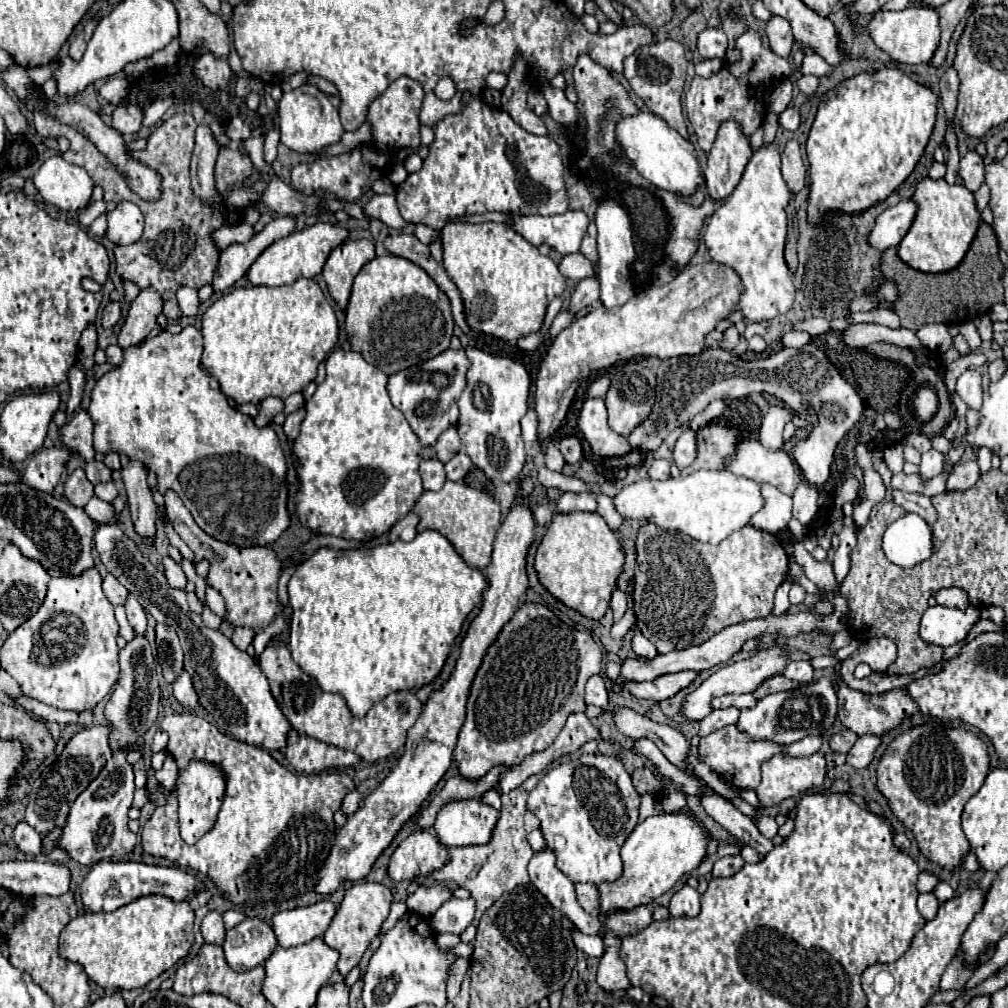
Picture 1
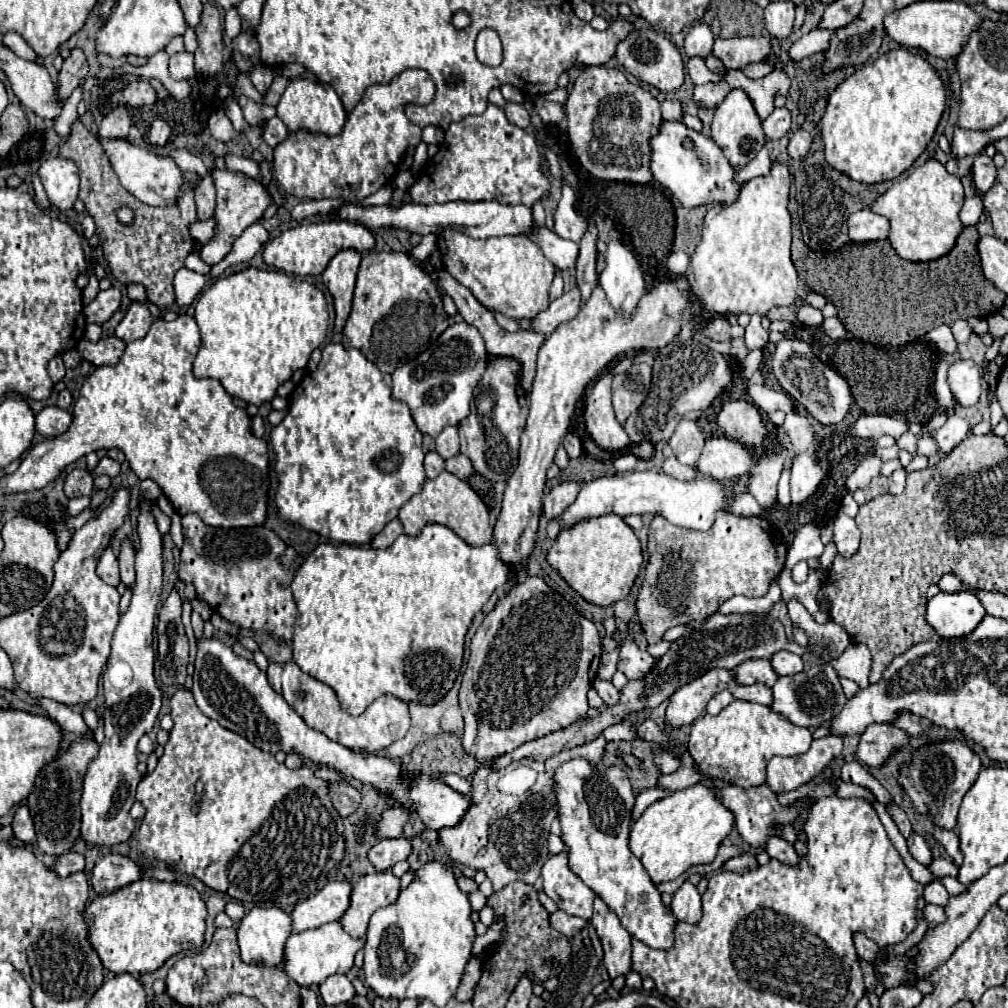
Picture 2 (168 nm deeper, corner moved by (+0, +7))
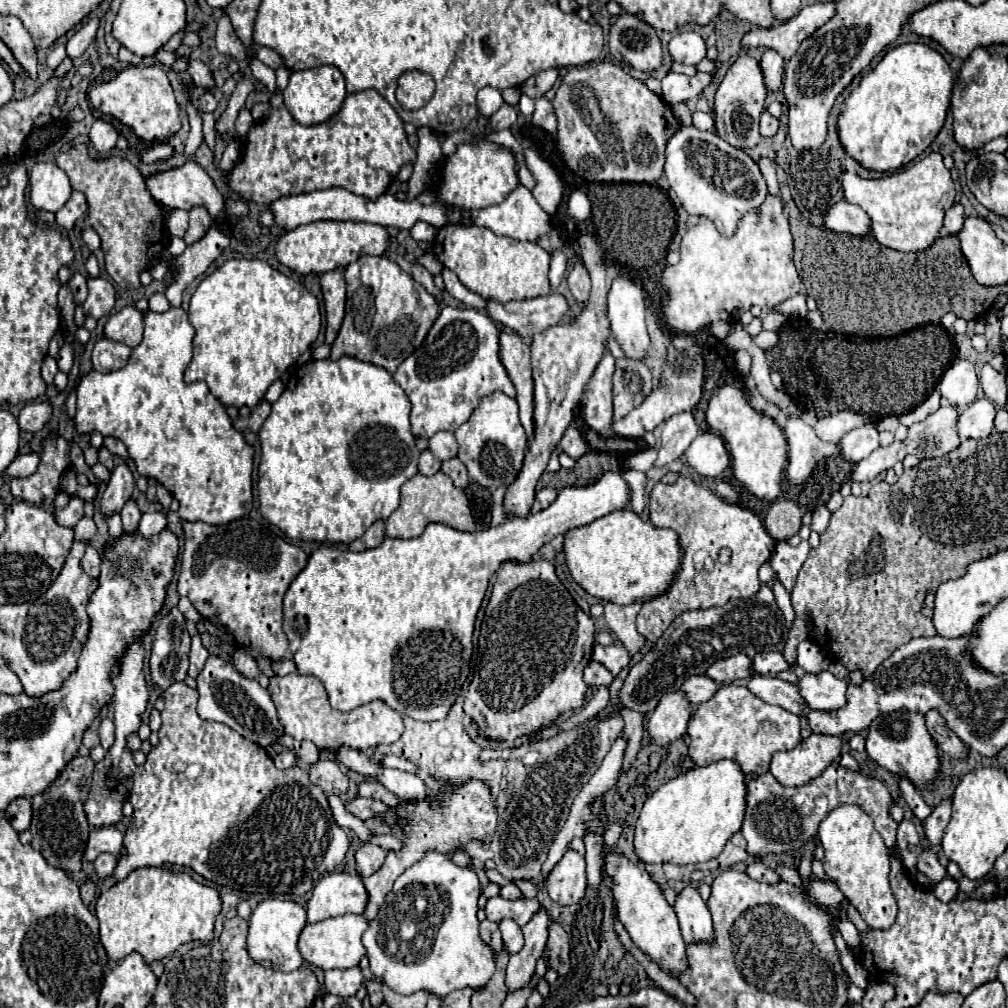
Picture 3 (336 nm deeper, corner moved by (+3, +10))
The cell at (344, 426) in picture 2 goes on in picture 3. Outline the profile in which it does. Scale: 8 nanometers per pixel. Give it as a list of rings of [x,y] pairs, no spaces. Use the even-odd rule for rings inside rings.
[[[342,356],[338,360],[312,360],[300,368],[296,368],[282,392],[282,396],[272,404],[272,414],[266,418],[266,422],[260,428],[260,446],[262,446],[262,458],[258,466],[258,500],[260,500],[260,512],[262,516],[278,526],[282,532],[286,532],[290,538],[298,540],[314,540],[314,542],[340,542],[350,544],[356,538],[360,538],[376,520],[386,520],[400,504],[400,488],[404,482],[408,482],[412,476],[418,474],[418,456],[420,450],[416,448],[414,436],[410,432],[410,400],[404,394],[404,390],[394,382],[392,374],[386,372],[380,366],[356,360],[352,356]]]

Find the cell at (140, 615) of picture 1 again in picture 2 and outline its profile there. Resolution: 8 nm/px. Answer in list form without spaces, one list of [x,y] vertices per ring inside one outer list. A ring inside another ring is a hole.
[[[129,539],[121,541],[121,551],[119,551],[119,571],[121,571],[121,581],[129,587],[135,583],[135,547]]]

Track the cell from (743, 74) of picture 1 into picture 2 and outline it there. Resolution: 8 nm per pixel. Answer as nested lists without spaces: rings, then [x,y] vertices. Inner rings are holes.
[[[705,83],[695,87],[695,101],[703,107],[715,107],[723,101],[723,97],[731,91],[727,83]]]

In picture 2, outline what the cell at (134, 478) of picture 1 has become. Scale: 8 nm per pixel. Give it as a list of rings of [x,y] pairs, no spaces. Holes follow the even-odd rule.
[[[141,499],[139,513],[139,537],[141,547],[135,555],[137,581],[133,587],[133,599],[129,609],[119,619],[111,641],[111,657],[107,661],[107,671],[103,675],[105,687],[105,741],[99,749],[97,759],[91,761],[81,795],[81,837],[93,845],[113,845],[127,841],[135,829],[135,819],[129,815],[131,805],[135,803],[135,789],[141,781],[137,771],[137,743],[149,733],[157,721],[161,709],[161,691],[155,685],[153,677],[153,623],[155,611],[161,595],[161,533],[157,531],[155,519],[151,515],[153,501]]]

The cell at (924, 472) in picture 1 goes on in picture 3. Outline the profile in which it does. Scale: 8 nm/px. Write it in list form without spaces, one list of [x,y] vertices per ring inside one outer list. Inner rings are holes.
[[[974,400],[960,410],[956,432],[960,438],[986,438],[992,432],[992,422],[996,416],[996,406],[988,400]]]

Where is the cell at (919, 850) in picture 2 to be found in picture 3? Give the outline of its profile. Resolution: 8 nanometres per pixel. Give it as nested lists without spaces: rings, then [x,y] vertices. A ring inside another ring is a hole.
[[[922,848],[922,852],[918,854],[918,860],[916,860],[916,866],[922,874],[926,874],[932,880],[932,884],[940,882],[946,876],[944,866],[940,864],[938,856],[930,848]]]

